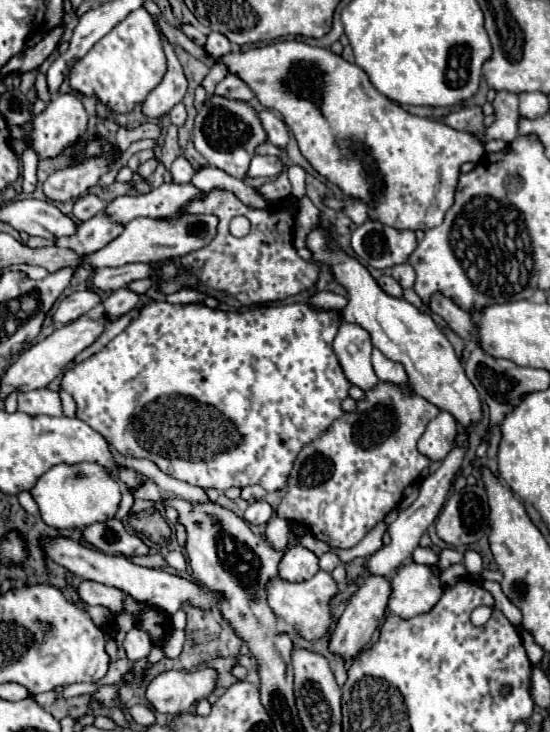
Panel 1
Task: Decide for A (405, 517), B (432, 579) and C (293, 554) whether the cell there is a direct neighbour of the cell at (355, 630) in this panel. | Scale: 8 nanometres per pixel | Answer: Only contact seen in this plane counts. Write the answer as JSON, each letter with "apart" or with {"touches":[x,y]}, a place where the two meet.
{"A":{"touches":[378,575]},"B":{"touches":[390,592]},"C":"apart"}

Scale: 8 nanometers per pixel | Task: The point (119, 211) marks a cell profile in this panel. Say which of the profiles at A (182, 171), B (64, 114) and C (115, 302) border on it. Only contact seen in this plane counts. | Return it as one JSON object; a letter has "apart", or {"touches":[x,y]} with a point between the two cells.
{"A":{"touches":[180,183]},"B":"apart","C":"apart"}

